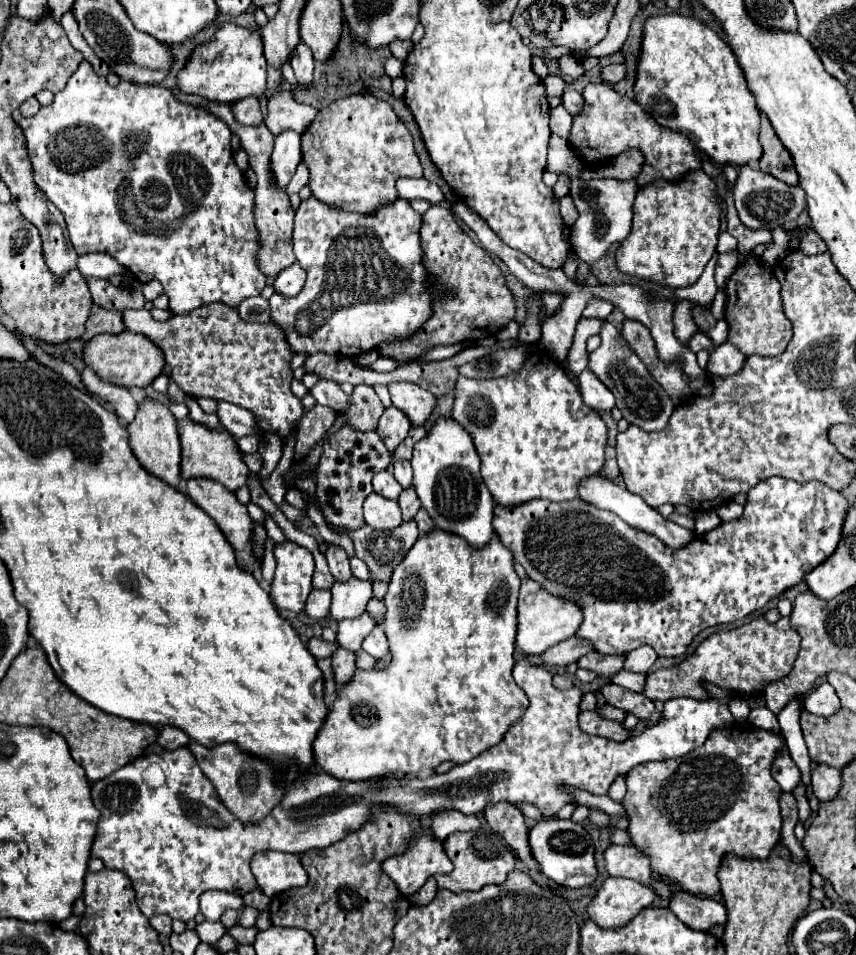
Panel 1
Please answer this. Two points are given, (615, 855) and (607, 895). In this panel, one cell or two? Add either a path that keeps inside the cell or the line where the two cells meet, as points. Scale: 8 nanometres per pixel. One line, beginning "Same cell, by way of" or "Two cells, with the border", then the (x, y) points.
Two cells, with the border (607, 876), (629, 878), (632, 880), (637, 880), (639, 883), (642, 884), (651, 884), (658, 893), (658, 901)

